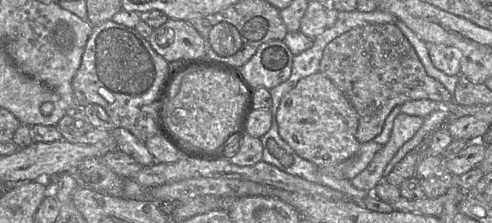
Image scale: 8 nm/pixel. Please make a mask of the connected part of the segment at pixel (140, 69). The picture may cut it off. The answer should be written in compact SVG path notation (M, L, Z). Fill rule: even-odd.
M105 21L93 27L81 63L72 79L77 107L98 104L105 109L115 127L130 131L146 142L157 134L154 123L154 100L163 80L167 61L156 53L149 41L135 28Z

